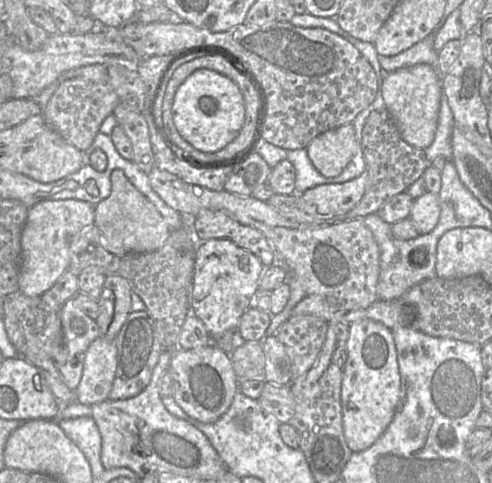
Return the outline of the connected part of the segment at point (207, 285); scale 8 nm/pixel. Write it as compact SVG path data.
M212 238L197 244L191 314L202 321L211 338L238 329L242 315L254 304L264 268L256 255L229 239Z

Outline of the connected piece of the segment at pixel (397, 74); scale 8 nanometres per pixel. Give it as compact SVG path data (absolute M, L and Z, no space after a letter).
M415 64L390 72L382 84L385 107L394 119L403 139L410 145L426 149L437 129L442 81L428 64Z

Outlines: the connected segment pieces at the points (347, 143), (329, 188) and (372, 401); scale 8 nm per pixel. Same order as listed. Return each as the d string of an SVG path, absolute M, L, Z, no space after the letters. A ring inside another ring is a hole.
M352 123L327 130L316 136L306 147L308 157L324 177L337 177L353 158L357 148Z
M366 170L357 178L344 183L322 184L307 189L302 199L315 206L319 214L345 215L362 199L367 184Z
M361 319L349 324L347 359L341 385L342 425L352 452L371 447L395 415L401 396L401 377L391 329L378 321Z

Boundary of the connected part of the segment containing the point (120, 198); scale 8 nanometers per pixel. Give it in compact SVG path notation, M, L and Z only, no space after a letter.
M122 170L111 173L110 195L95 205L94 225L98 228L105 248L112 254L149 253L160 249L171 228L147 197L139 192Z

